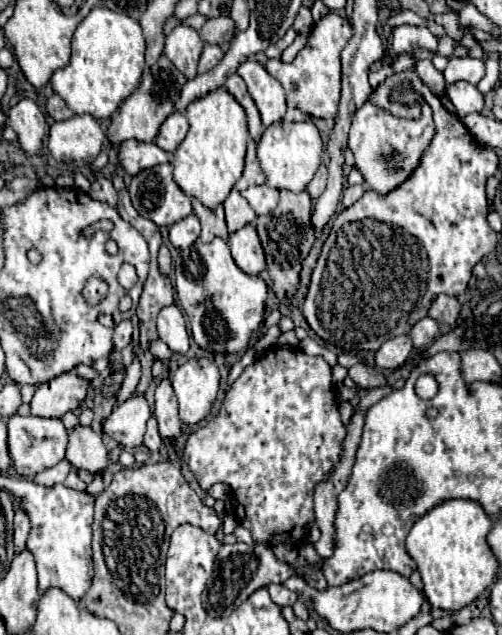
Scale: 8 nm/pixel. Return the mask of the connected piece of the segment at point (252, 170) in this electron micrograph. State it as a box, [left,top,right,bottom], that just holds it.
[235,139,265,191]

